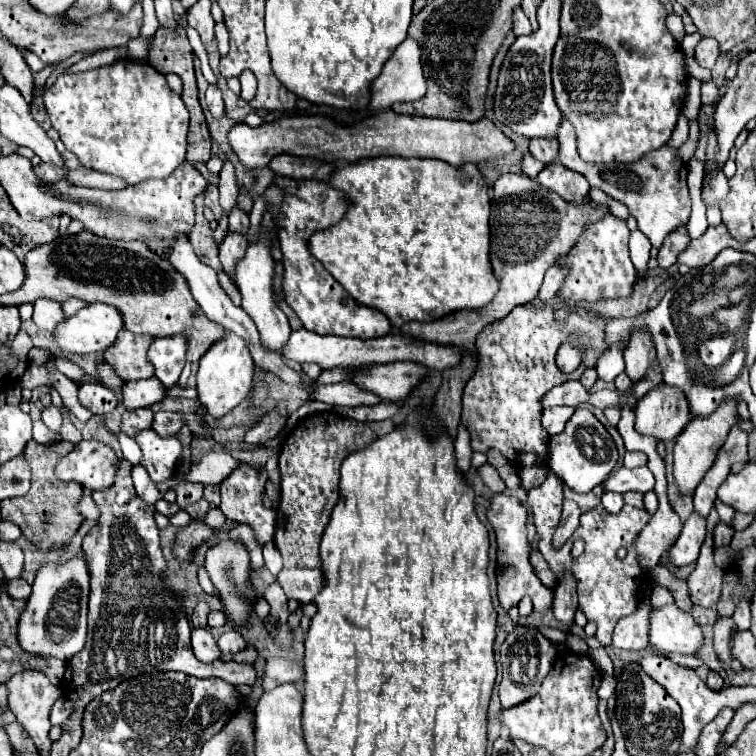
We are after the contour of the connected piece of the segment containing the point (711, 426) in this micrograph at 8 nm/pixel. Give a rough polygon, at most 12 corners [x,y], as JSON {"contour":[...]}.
{"contour":[[737,400],[693,418],[675,440],[673,478],[695,492],[735,422]]}

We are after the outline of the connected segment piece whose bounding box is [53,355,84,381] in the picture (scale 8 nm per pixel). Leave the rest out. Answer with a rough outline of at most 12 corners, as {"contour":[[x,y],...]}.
{"contour":[[53,355],[57,369],[75,381],[84,371],[63,355]]}

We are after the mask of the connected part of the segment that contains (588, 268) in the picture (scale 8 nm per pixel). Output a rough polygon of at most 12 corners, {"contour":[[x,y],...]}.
{"contour":[[613,214],[581,234],[561,266],[559,300],[629,296],[627,222]]}

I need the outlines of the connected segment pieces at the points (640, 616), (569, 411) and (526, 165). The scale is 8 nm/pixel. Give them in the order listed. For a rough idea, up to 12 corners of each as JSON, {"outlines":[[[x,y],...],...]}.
{"outlines":[[[651,606],[621,618],[613,630],[615,650],[649,646],[647,614]],[[573,406],[543,410],[543,428],[555,436],[573,416]],[[531,154],[523,158],[523,172],[531,180],[543,170],[543,162],[535,162]]]}

